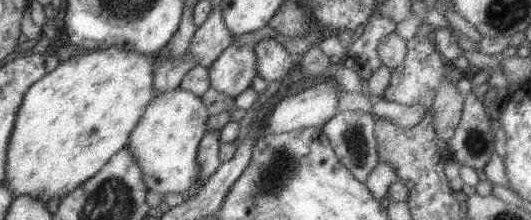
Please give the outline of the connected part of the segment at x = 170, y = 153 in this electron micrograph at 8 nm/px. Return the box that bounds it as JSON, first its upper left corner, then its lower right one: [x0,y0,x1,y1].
[125,86,209,195]

